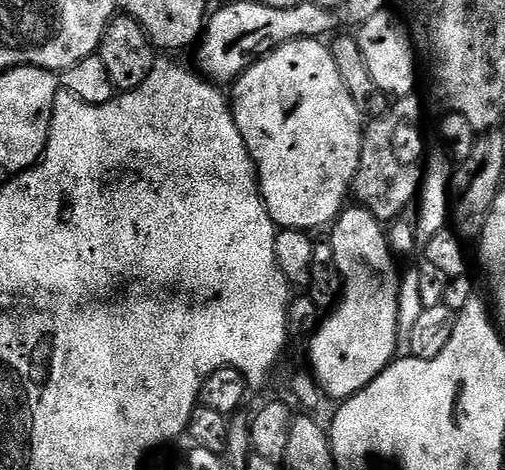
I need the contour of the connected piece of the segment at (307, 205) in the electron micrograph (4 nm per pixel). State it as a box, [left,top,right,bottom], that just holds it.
[229,39,365,232]

